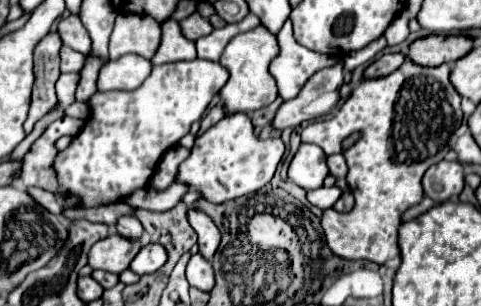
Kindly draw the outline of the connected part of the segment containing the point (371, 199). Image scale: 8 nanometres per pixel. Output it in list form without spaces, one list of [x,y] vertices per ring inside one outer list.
[[[404,61],[394,73],[380,79],[366,79],[362,81],[346,99],[346,103],[340,107],[340,111],[322,121],[310,123],[302,131],[302,143],[314,143],[321,147],[326,156],[332,153],[342,153],[342,141],[354,133],[360,131],[362,139],[352,145],[348,151],[344,151],[346,163],[348,163],[348,175],[346,183],[350,193],[354,195],[356,203],[354,209],[348,213],[338,213],[338,217],[322,217],[322,229],[324,239],[330,251],[342,259],[350,261],[372,261],[378,265],[386,265],[395,270],[401,263],[400,249],[396,245],[398,227],[402,223],[402,215],[406,209],[418,205],[424,197],[422,191],[422,175],[424,171],[442,161],[444,155],[450,151],[450,137],[462,123],[462,109],[460,109],[460,95],[450,83],[450,65],[442,63],[440,67],[420,67],[412,65],[412,61]]]

